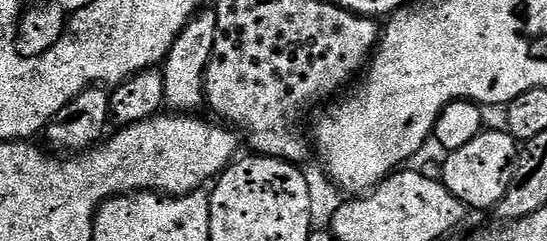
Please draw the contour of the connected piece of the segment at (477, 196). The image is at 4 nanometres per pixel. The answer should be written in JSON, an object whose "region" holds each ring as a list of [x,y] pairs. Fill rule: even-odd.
{"region":[[[484,129],[474,137],[474,141],[466,141],[466,145],[457,151],[447,152],[446,158],[448,160],[444,163],[444,175],[442,174],[444,187],[450,189],[450,193],[454,193],[454,197],[462,201],[465,208],[477,207],[480,211],[487,207],[488,210],[494,209],[510,189],[518,158],[518,143],[507,130]]]}

